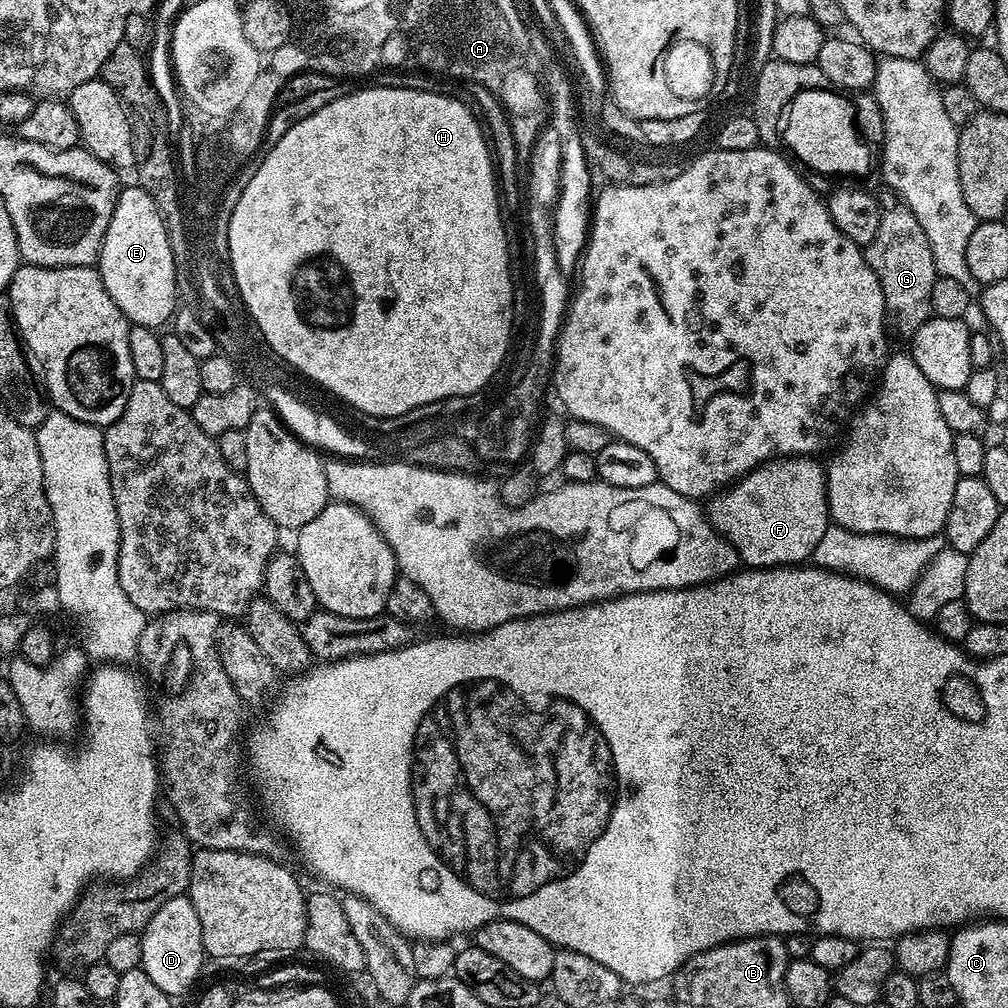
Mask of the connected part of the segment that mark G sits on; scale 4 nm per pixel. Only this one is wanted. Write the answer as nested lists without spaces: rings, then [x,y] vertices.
[[[884,190],[884,193],[879,193],[878,199],[881,206],[878,234],[874,234],[874,242],[866,245],[863,253],[868,260],[870,270],[874,270],[874,274],[882,286],[884,319],[891,335],[893,337],[904,336],[904,338],[911,338],[918,330],[918,326],[925,324],[933,315],[932,291],[937,277],[933,251],[930,248],[929,239],[922,230],[922,226],[918,224],[918,219],[911,213],[907,205],[898,199],[895,192]]]

